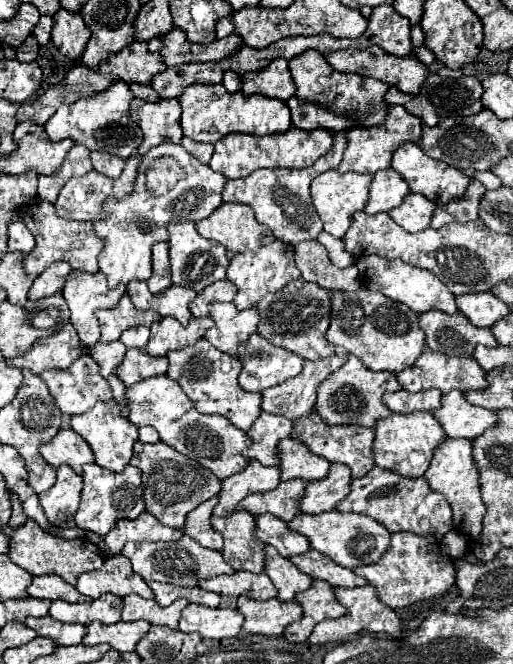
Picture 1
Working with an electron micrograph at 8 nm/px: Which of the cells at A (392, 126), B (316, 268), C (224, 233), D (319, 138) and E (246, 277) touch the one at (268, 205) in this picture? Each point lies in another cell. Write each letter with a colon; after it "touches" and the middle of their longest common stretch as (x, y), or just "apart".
A: touches (344, 149)
B: touches (305, 240)
C: touches (254, 216)
D: touches (287, 167)
E: touches (284, 242)

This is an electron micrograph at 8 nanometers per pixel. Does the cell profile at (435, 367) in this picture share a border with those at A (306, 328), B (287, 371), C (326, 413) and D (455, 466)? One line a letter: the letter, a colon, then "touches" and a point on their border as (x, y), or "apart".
A: apart
B: apart
C: touches (398, 381)
D: apart

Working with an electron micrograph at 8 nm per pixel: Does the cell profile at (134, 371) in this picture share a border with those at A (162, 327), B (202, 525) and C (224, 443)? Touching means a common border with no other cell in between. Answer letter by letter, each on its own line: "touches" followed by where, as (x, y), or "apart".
A: touches (152, 355)
B: apart
C: touches (146, 378)

